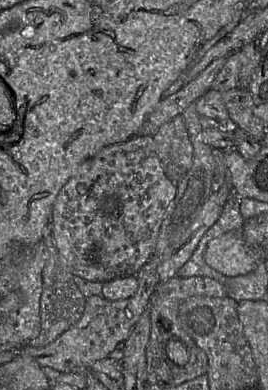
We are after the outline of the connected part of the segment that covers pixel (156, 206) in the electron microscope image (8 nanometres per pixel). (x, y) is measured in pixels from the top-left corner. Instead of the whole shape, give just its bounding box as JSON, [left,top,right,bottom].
[51,136,177,282]

